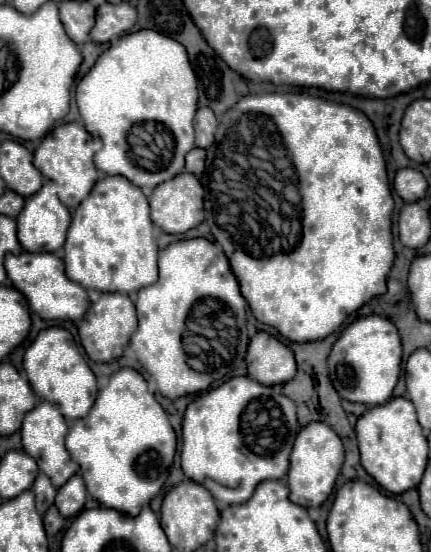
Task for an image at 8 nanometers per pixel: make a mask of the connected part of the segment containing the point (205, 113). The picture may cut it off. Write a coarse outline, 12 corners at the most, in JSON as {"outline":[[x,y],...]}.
{"outline":[[209,107],[195,115],[195,145],[211,147],[217,117]]}

